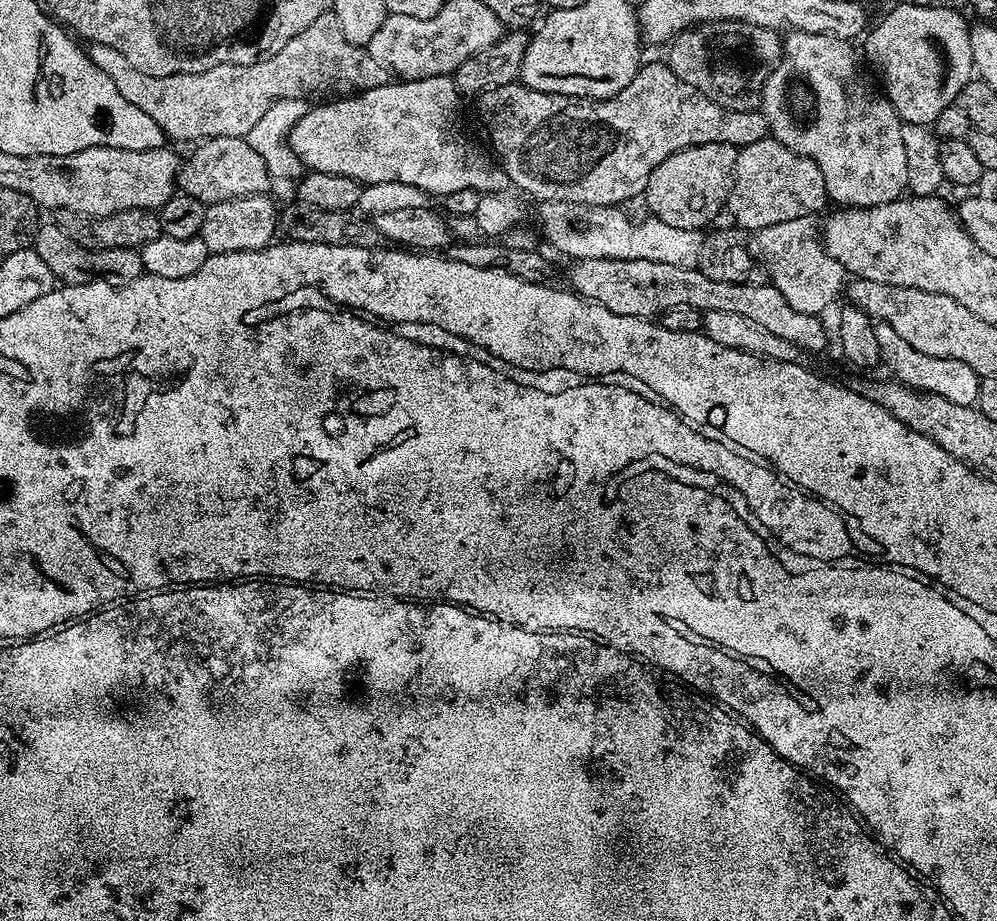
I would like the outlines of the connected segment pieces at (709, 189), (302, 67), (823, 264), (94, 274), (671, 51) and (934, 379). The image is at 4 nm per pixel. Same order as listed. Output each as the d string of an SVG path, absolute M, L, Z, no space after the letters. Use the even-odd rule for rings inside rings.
M706 142L702 146L690 146L686 150L678 150L666 158L666 162L654 166L654 174L650 174L650 182L646 182L642 200L648 203L653 217L666 226L678 226L678 230L694 230L699 232L707 229L712 219L727 209L730 190L734 186L734 170L736 169L737 149L726 142Z
M335 11L322 14L322 18L314 18L302 34L290 38L278 54L274 54L265 60L259 60L253 64L227 64L226 66L214 66L214 70L202 70L198 74L170 74L169 76L151 76L142 74L142 70L134 70L129 60L122 58L118 50L110 50L110 46L101 44L88 44L86 48L88 57L118 86L118 94L130 102L130 106L138 106L142 114L154 118L158 126L163 130L165 137L172 140L194 140L193 142L208 141L216 136L240 136L247 137L250 130L254 129L262 119L262 114L273 106L279 99L302 99L312 102L320 102L325 98L343 98L354 96L357 92L365 92L371 88L377 88L389 83L390 73L374 58L367 47L350 42L346 34L342 34L340 23Z
M811 216L790 218L790 222L759 228L750 240L755 259L768 267L767 279L780 291L782 298L786 298L794 310L811 316L824 314L839 296L841 299L846 288L845 270L825 250L816 222Z
M54 222L41 223L36 231L34 247L38 258L50 266L61 285L89 284L95 280L106 282L115 288L126 286L145 275L142 258L135 248L83 248L74 242Z
M710 21L681 31L666 49L668 49L667 66L670 70L674 70L678 78L682 78L682 82L690 82L694 90L702 90L702 94L706 94L710 102L718 102L718 106L726 110L750 112L761 107L764 83L769 72L780 60L782 40L773 29L748 25L745 21Z
M876 324L878 334L878 350L883 367L888 367L893 377L908 388L931 395L941 395L949 402L956 402L959 406L972 406L980 398L981 376L966 362L958 362L954 358L930 358L930 354L922 354L922 350L914 350L910 342L905 342L890 326Z

